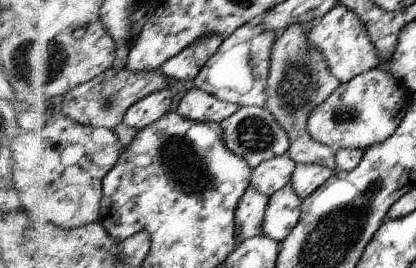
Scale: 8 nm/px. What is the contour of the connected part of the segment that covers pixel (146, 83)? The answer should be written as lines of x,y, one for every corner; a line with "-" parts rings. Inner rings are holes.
113,67
100,77
70,91
62,97
56,107
67,114
67,117
77,120
82,125
116,130
120,124
124,124
132,106
154,92
166,89
173,81
169,80
162,71
135,74
128,67
123,70
115,70

